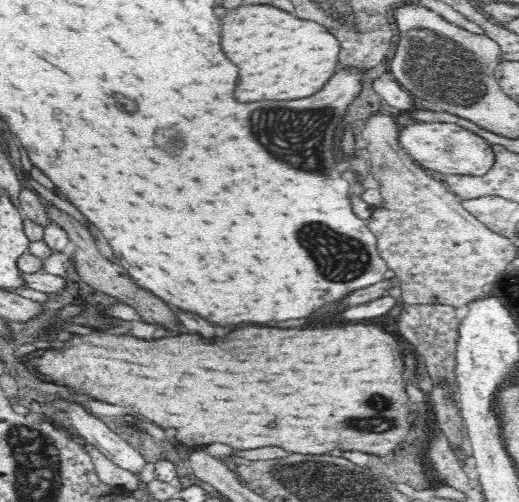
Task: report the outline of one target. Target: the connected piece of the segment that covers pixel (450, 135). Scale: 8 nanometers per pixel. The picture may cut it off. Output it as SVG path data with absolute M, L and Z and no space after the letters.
M404 122L404 128L398 130L396 139L398 139L398 145L410 155L411 159L414 159L420 168L444 175L480 176L486 174L494 164L492 145L480 135L454 123Z

